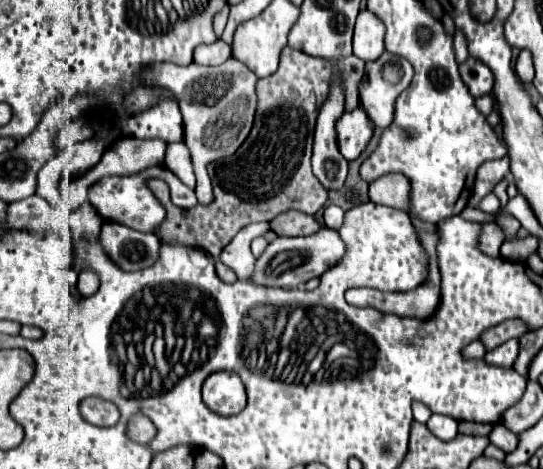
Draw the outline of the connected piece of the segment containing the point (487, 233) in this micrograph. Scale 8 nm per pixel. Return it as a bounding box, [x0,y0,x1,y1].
[480,222,506,257]

